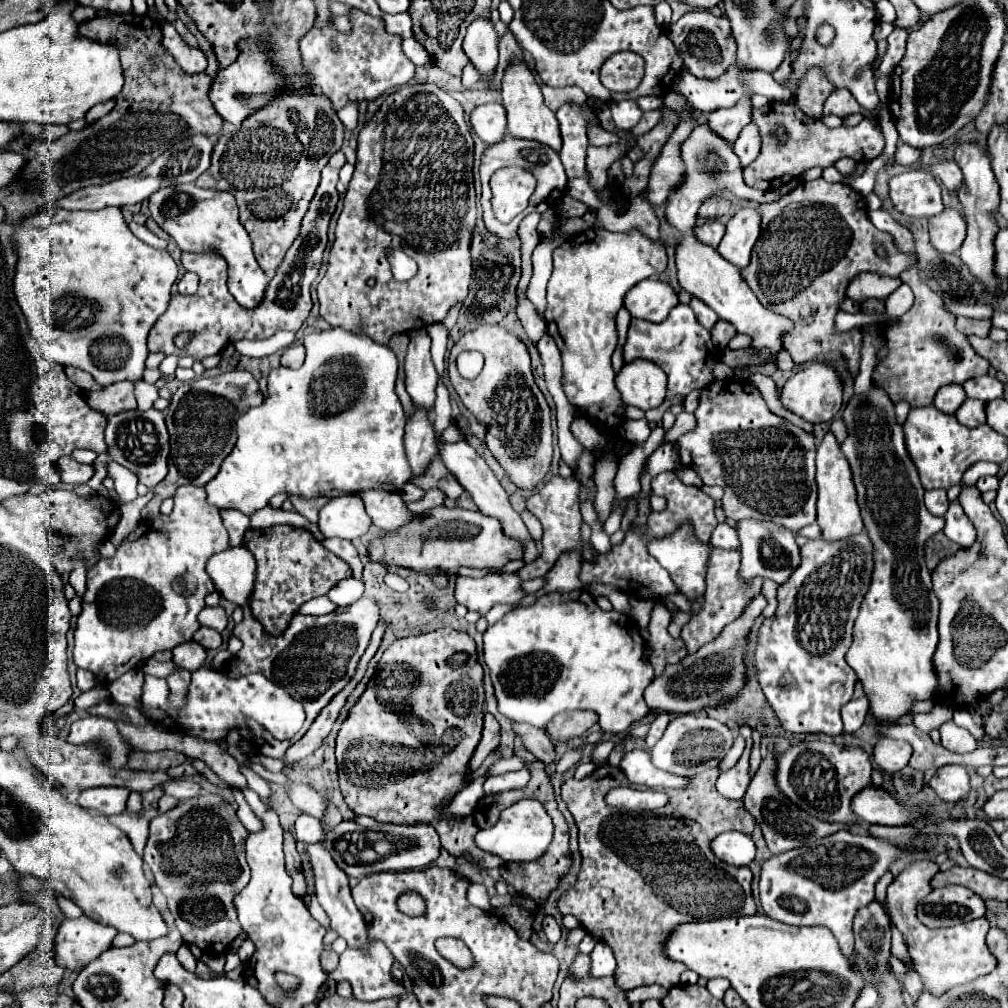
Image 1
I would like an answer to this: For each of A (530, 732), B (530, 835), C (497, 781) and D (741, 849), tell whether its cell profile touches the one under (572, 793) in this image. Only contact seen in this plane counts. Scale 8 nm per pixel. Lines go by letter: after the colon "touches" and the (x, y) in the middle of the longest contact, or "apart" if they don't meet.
A: apart
B: apart
C: apart
D: touches (717, 856)

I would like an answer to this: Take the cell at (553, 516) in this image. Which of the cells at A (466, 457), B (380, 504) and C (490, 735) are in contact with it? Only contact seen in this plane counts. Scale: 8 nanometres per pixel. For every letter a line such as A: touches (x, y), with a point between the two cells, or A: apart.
A: touches (536, 559)
B: apart
C: apart

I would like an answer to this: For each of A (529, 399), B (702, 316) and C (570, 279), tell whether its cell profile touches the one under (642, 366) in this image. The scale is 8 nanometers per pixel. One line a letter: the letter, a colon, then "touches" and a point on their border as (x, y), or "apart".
A: apart
B: apart
C: touches (619, 392)

